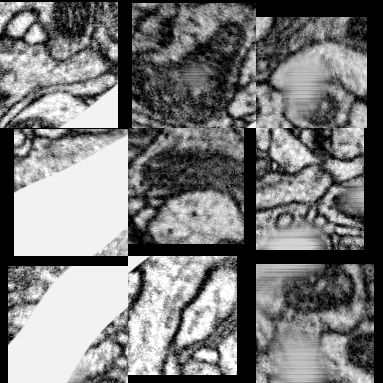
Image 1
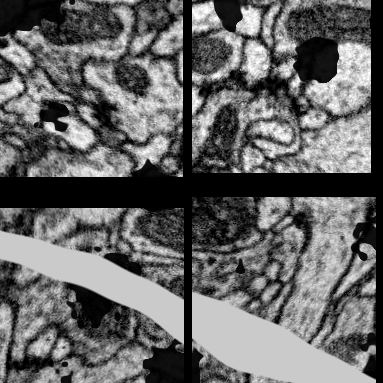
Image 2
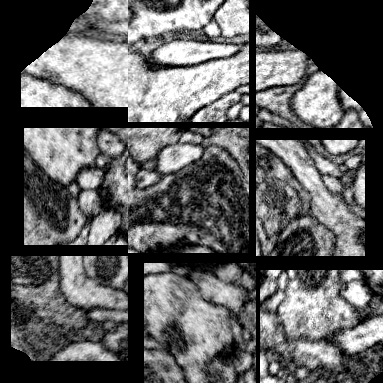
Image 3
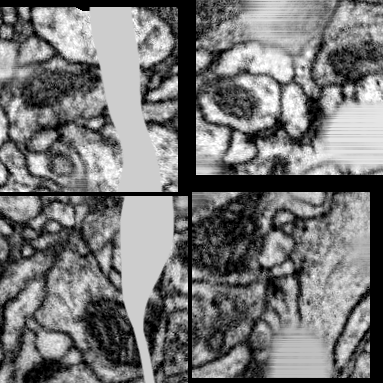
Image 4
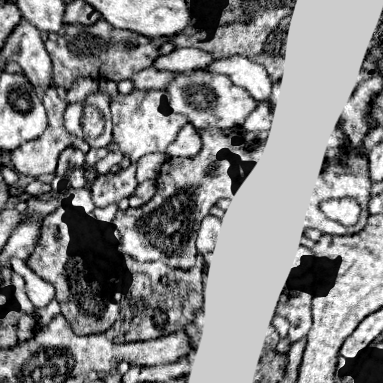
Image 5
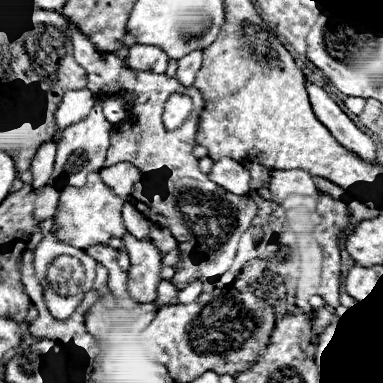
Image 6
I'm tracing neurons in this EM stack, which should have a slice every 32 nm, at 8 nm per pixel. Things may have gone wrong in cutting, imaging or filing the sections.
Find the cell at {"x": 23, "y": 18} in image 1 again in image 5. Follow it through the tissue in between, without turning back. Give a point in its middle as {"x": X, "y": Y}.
{"x": 39, "y": 292}

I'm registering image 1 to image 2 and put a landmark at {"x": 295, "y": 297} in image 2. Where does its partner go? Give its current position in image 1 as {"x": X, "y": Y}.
{"x": 130, "y": 342}

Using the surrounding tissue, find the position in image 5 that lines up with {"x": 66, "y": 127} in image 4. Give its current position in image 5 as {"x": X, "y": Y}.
{"x": 103, "y": 84}

